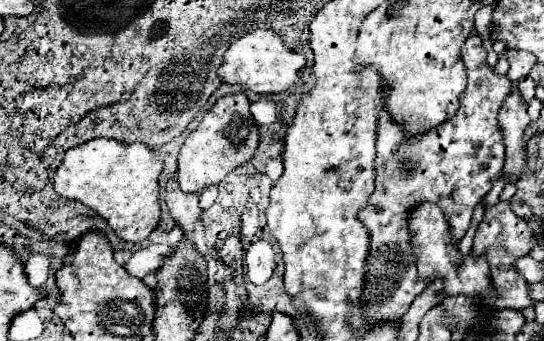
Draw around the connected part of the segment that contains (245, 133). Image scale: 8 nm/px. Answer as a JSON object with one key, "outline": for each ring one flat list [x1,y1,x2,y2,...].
{"outline":[[245,93,225,95,205,113,199,127,187,137,177,157,177,181,183,193,199,195,211,185,219,185,233,169,249,163,259,147,259,127,249,111]]}

